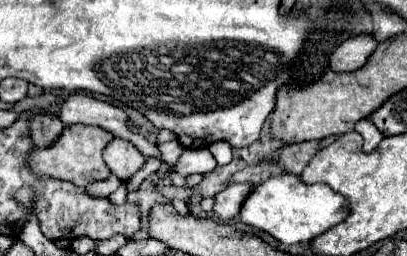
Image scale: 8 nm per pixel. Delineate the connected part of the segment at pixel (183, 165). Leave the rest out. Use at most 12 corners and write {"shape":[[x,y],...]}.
{"shape":[[208,148],[184,150],[176,166],[162,164],[158,174],[206,174],[216,168]]}

